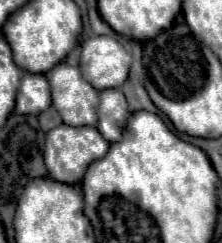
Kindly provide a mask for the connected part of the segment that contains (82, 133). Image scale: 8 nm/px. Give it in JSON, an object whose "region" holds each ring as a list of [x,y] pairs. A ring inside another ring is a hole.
{"region":[[[61,124],[61,126],[53,128],[51,132],[47,132],[47,138],[45,138],[43,156],[45,156],[47,172],[53,180],[67,182],[67,184],[79,184],[85,170],[87,170],[87,166],[93,160],[103,158],[107,154],[107,148],[109,148],[109,142],[99,134],[99,130],[95,126],[75,128],[75,126]]]}

